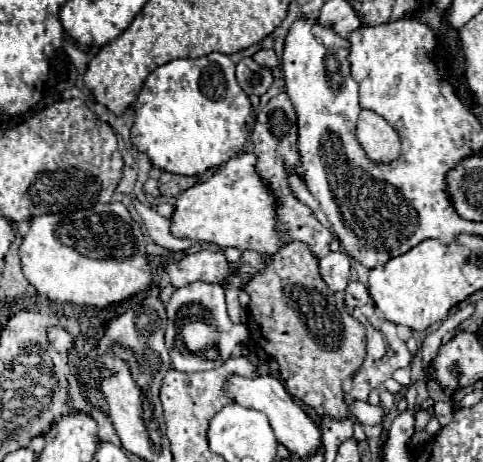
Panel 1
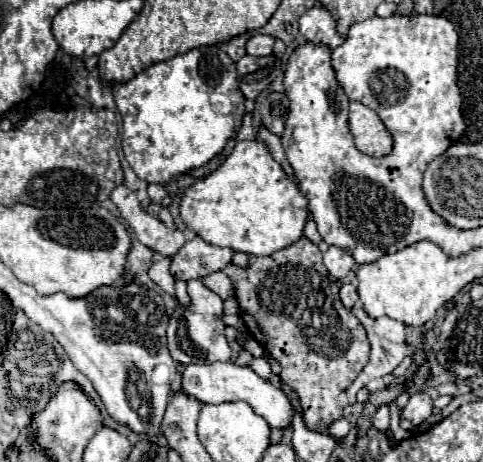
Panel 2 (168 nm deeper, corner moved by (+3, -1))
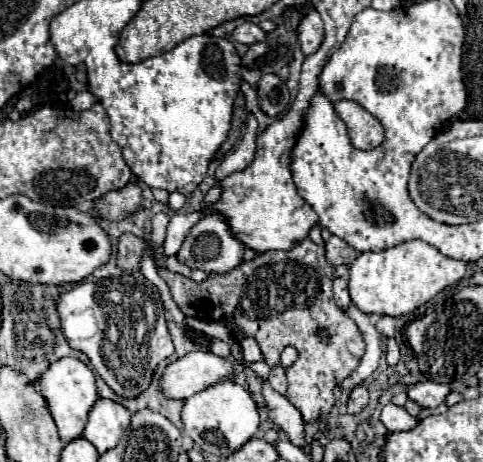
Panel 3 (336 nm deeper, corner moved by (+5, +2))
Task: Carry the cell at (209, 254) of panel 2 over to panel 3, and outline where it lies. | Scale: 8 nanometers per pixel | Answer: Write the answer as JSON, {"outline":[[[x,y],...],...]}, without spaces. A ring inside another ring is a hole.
{"outline":[[[204,216],[198,224],[194,224],[178,252],[178,262],[190,266],[192,270],[204,270],[204,272],[228,272],[232,268],[236,268],[242,262],[242,252],[244,252],[244,244],[240,244],[238,240],[234,240],[226,228],[226,222],[222,220],[222,216]]]}

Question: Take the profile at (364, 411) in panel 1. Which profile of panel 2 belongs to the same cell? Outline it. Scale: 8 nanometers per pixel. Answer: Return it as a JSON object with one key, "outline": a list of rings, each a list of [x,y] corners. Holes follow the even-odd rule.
{"outline":[[[382,405],[382,407],[376,411],[376,415],[374,415],[374,419],[372,419],[372,425],[374,425],[376,429],[380,429],[380,431],[388,431],[388,429],[390,429],[390,409],[388,409],[388,405]]]}

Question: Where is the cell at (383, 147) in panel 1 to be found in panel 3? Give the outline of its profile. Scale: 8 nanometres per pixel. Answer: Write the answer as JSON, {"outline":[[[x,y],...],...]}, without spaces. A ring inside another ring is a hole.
{"outline":[[[340,100],[334,104],[334,110],[344,120],[348,128],[348,136],[358,150],[372,150],[384,142],[382,124],[358,102]]]}

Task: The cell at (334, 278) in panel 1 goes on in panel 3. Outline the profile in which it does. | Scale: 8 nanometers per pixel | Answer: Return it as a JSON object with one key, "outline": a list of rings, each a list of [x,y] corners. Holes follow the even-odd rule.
{"outline":[[[330,236],[330,240],[326,242],[326,260],[332,266],[342,266],[342,264],[352,264],[356,260],[356,250],[350,248],[342,238],[338,236]]]}

